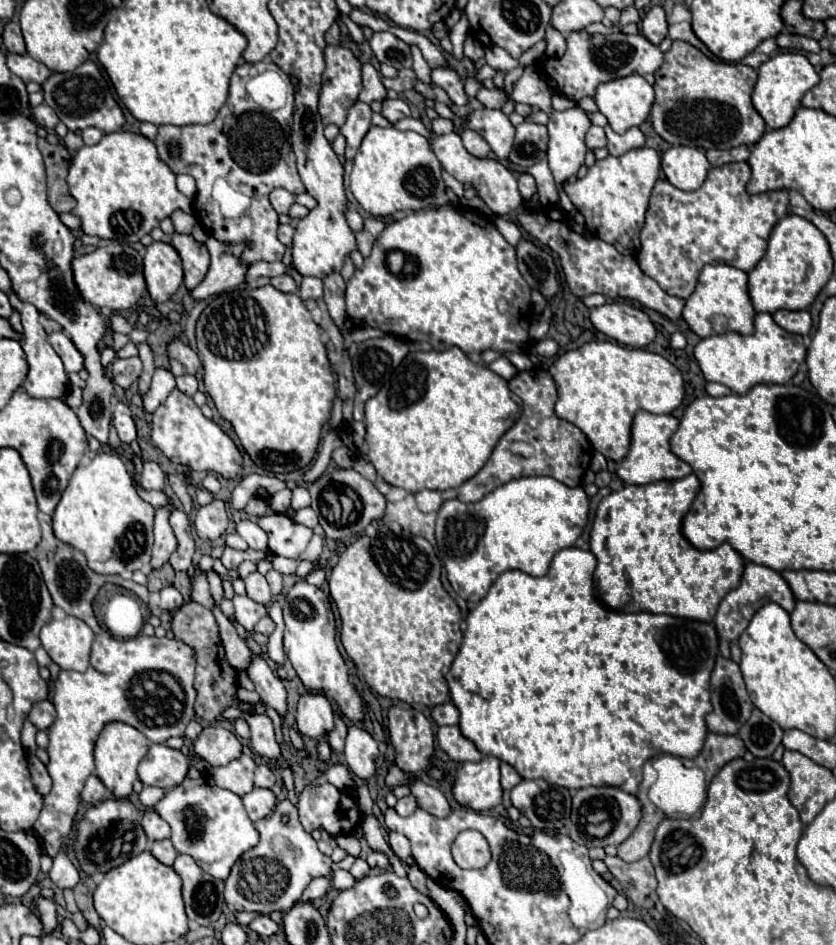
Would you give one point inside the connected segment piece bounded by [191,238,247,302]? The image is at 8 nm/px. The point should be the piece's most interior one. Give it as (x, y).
(226, 272)

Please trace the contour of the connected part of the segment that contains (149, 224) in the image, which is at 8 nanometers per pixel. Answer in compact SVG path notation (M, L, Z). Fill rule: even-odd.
M133 132L103 134L97 144L79 148L69 166L67 186L77 202L71 214L81 220L79 230L119 244L139 242L177 208L193 212L191 198L177 190L175 174L159 160L155 144Z

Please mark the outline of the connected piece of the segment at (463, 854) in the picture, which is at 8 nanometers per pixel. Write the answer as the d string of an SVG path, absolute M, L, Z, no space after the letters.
M465 830L461 832L453 846L453 858L455 862L465 868L465 870L477 870L477 868L485 868L485 864L489 864L489 844L485 840L485 836L481 836L481 832L473 832L473 830Z

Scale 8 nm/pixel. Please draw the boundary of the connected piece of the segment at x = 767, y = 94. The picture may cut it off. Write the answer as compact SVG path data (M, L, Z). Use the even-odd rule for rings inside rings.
M779 52L771 60L763 62L757 70L757 84L753 88L753 106L765 120L769 128L783 128L791 122L795 110L801 104L801 96L811 90L817 82L819 76L815 68L809 64L809 60L803 54L797 52ZM779 56L779 58L775 58Z

